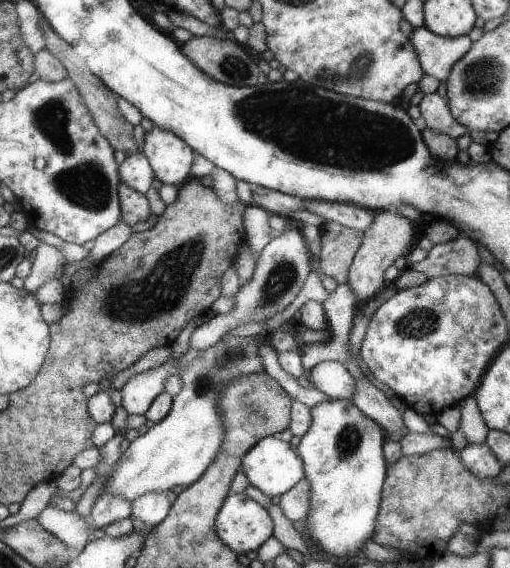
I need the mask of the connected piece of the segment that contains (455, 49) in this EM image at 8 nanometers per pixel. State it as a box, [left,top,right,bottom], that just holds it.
[410,25,483,82]

